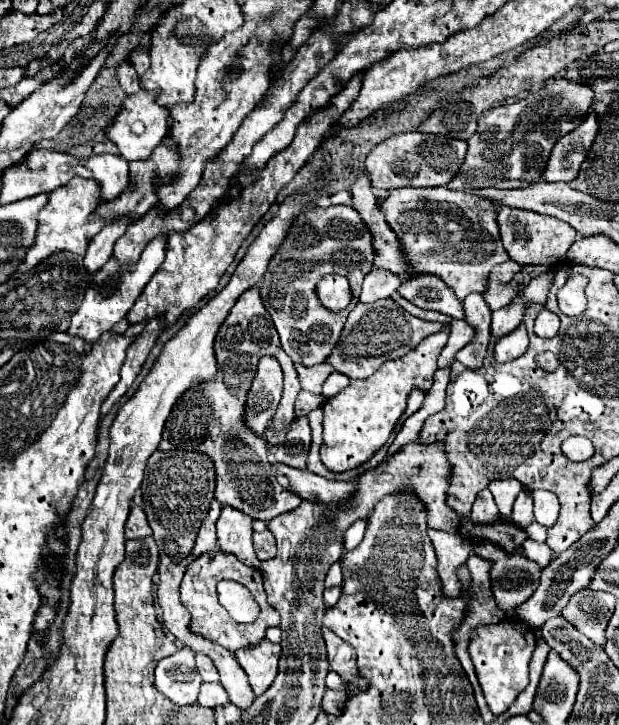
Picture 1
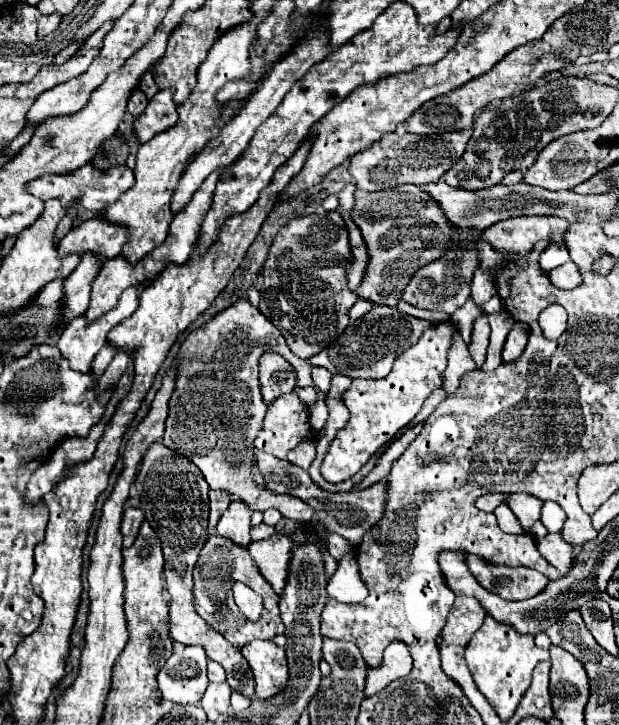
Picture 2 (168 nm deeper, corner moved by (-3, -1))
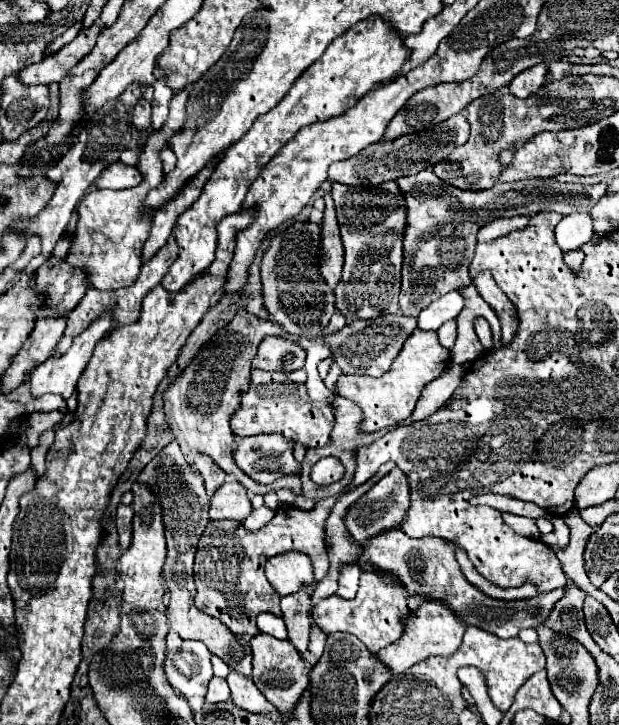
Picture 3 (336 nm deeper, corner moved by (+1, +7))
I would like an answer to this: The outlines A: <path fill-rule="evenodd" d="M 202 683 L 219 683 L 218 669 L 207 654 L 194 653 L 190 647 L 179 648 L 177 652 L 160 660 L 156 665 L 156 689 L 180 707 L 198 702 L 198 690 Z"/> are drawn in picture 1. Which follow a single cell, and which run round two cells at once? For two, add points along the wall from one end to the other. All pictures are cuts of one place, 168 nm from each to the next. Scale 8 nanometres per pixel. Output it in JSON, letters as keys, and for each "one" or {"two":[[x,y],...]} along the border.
{"A":{"two":[[195,653],[195,665],[203,682]]}}

